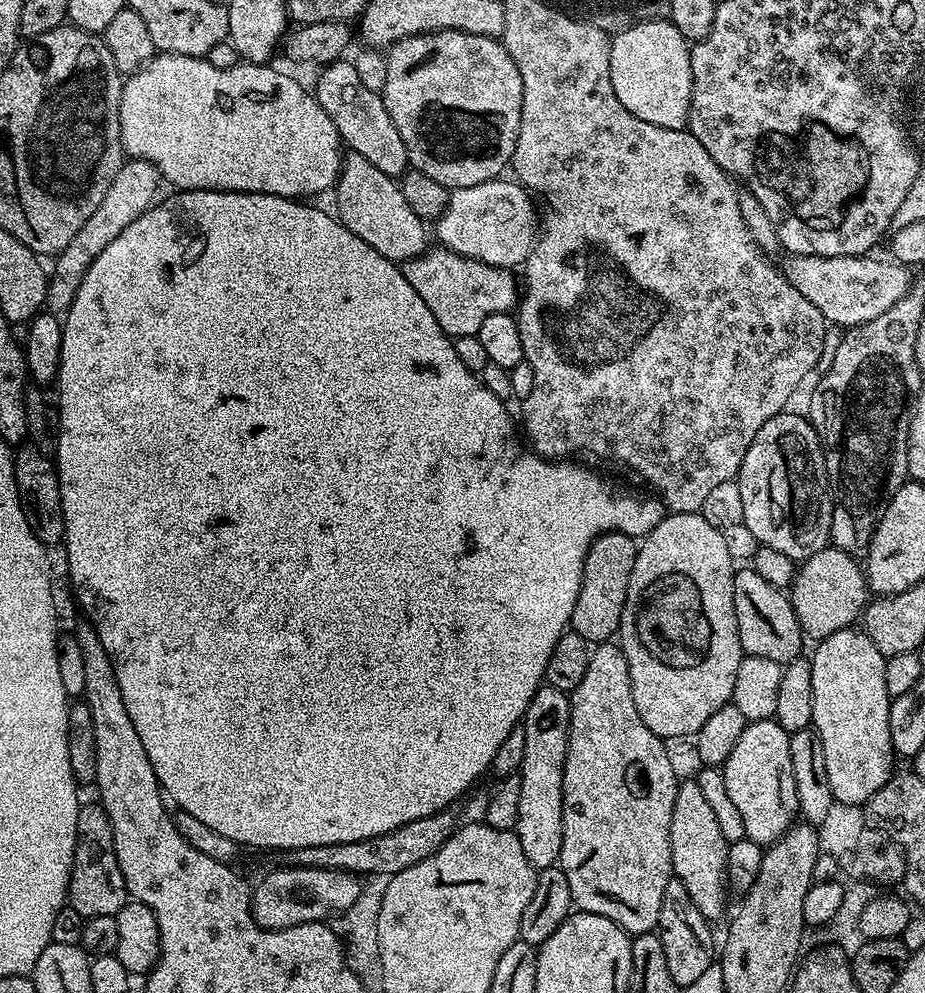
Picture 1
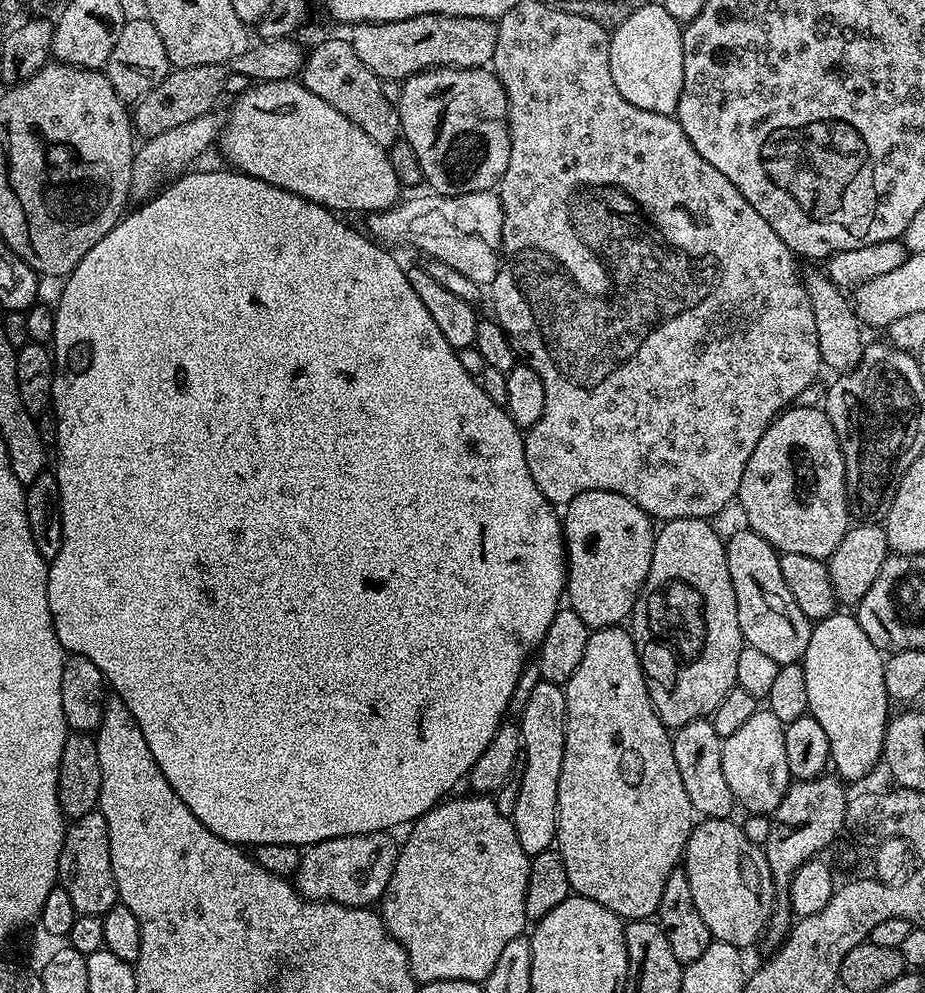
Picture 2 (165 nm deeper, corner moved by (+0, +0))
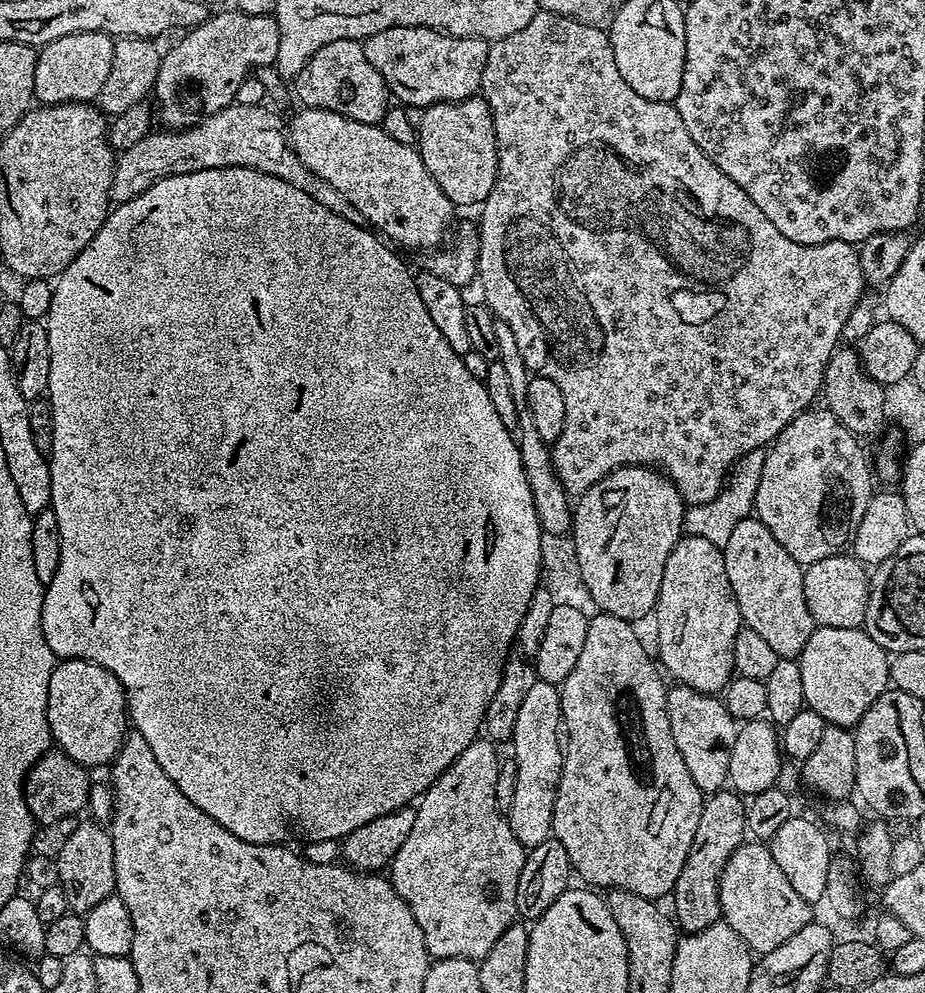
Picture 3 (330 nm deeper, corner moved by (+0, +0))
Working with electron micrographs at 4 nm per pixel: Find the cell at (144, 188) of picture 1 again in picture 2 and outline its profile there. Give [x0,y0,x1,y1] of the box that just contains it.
[131,108,227,198]

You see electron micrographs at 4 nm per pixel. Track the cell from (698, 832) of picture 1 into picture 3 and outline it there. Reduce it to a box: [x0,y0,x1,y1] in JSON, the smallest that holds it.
[719,840,813,955]

